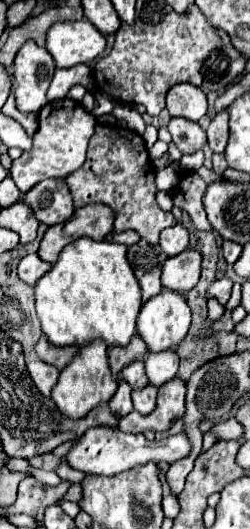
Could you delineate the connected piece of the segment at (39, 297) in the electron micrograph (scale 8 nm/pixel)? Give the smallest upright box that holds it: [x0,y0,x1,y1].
[36,238,140,346]

